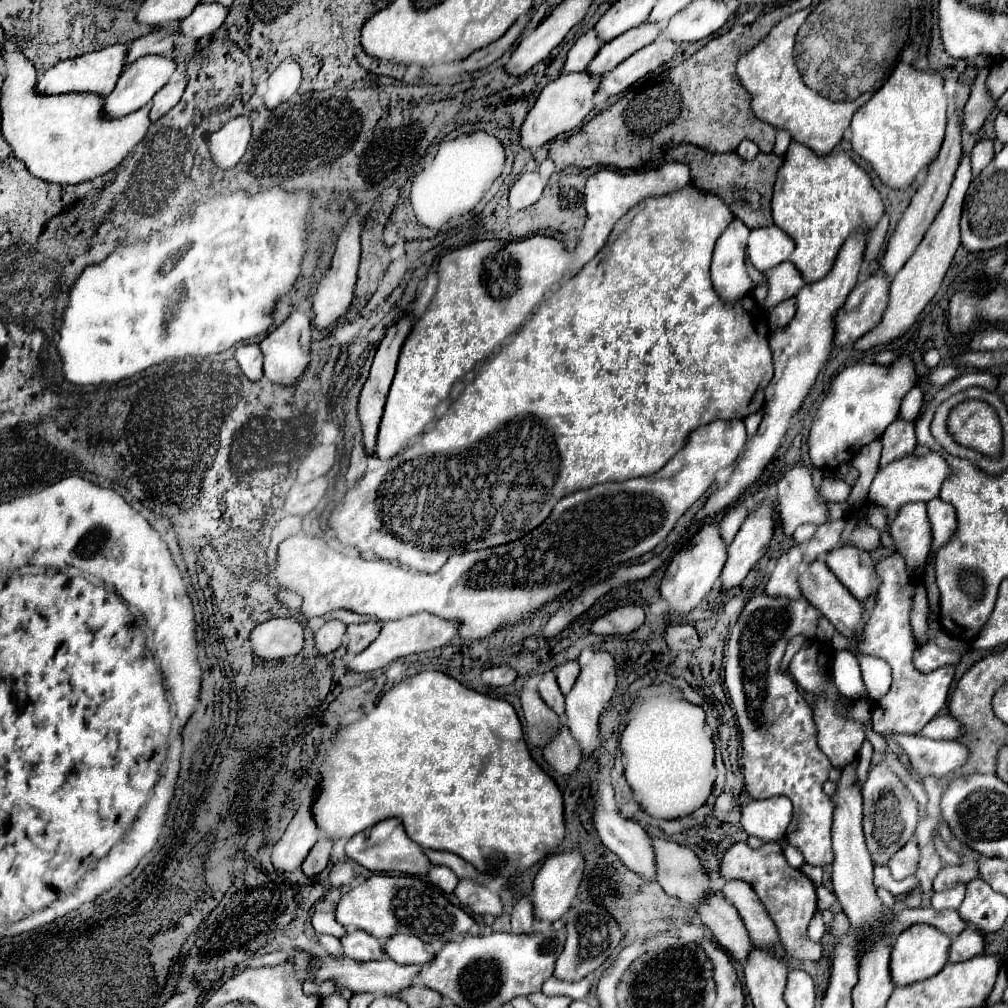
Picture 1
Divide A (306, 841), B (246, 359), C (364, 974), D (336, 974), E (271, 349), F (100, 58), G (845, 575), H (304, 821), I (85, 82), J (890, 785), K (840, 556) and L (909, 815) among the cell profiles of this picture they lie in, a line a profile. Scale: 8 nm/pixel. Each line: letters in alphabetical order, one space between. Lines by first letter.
A H
B
C D
E
F I
G K
J L

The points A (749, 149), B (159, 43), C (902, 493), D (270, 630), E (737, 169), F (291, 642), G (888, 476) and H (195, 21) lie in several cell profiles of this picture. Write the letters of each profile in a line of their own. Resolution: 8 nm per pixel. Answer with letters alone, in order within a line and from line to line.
A
B
C G
D F
E
H

